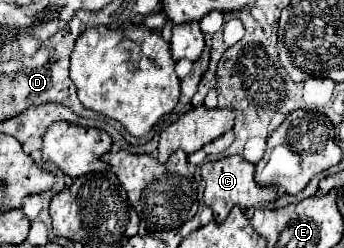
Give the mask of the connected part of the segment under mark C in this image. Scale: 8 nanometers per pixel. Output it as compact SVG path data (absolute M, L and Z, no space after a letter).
M237 155L219 159L219 161L211 161L201 167L201 177L205 181L203 201L207 207L211 207L215 223L223 223L223 219L229 215L229 211L235 205L239 205L241 211L247 211L249 207L255 207L255 205L273 203L279 197L277 187L257 187L257 183L253 181L253 175L255 175L255 165L251 165L249 161L245 161L243 157L237 157Z

